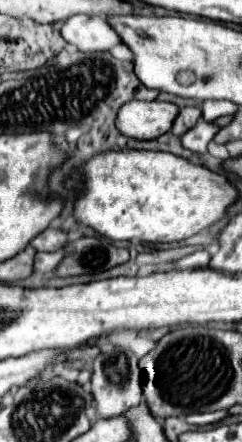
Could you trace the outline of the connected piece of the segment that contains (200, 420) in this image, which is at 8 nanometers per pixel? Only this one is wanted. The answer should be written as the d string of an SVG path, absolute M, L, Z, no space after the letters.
M218 410L218 412L204 412L204 414L190 414L186 416L186 422L192 426L208 426L208 424L216 424L226 416L226 410Z

